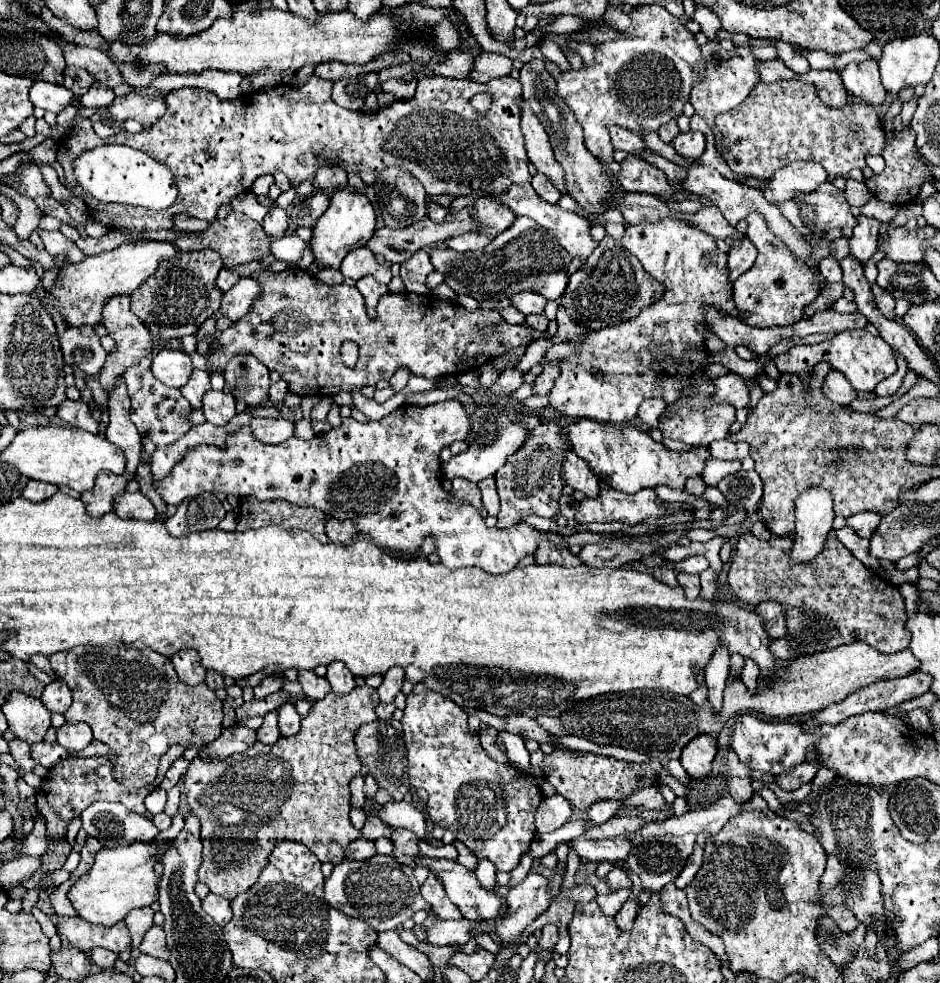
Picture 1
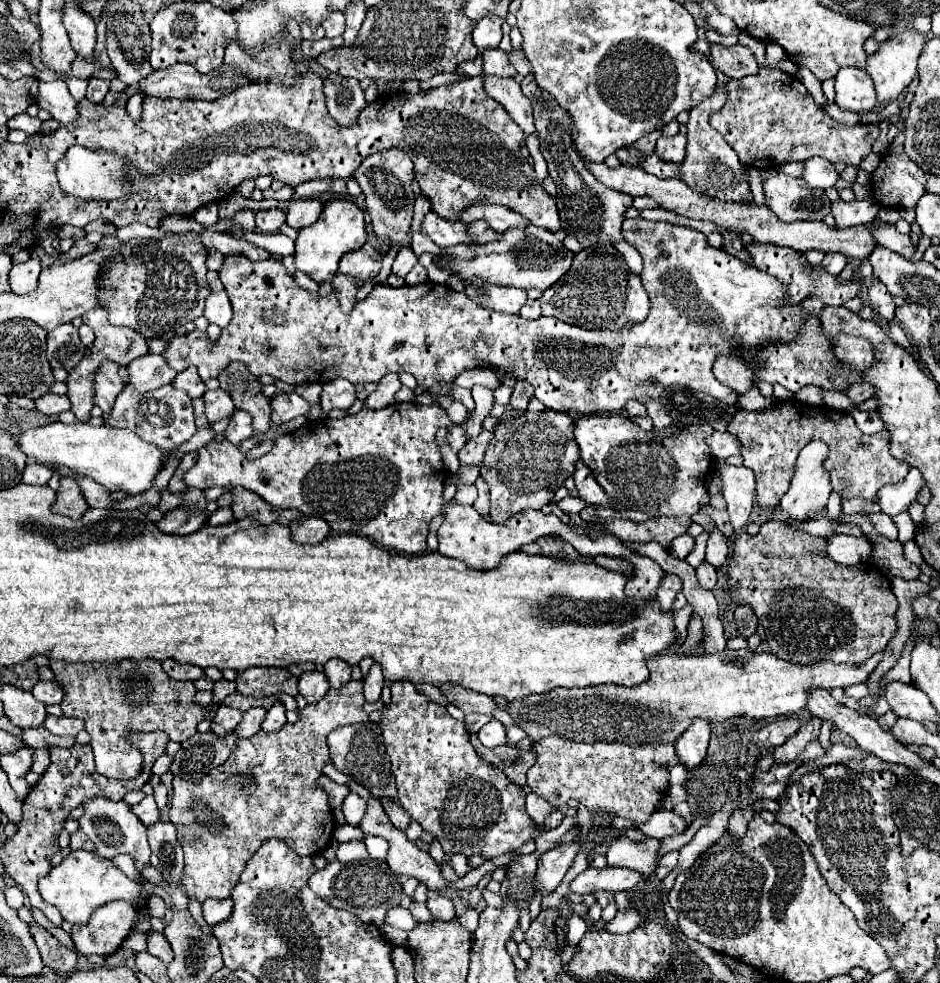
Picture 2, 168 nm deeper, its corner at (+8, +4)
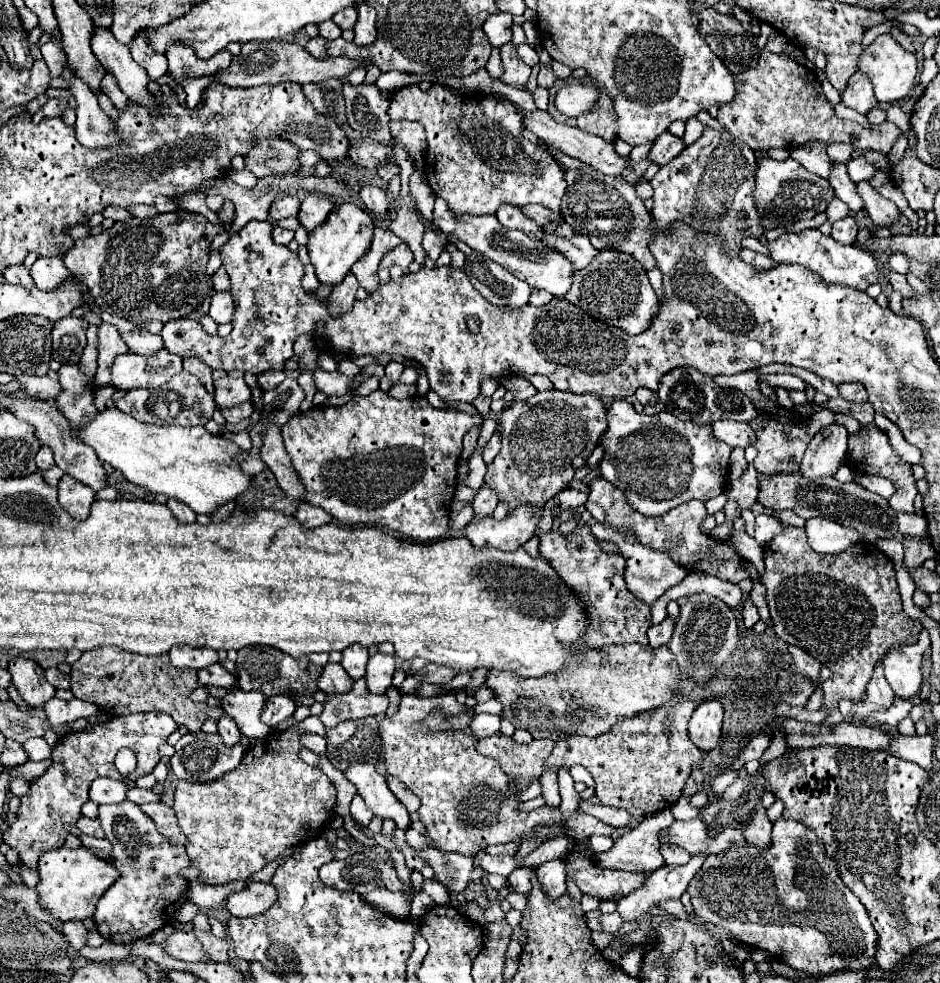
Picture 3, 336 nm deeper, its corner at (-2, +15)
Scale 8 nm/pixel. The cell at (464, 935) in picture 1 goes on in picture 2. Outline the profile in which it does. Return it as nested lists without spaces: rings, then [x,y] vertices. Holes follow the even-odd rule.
[[[404,907],[392,909],[392,911],[388,913],[388,917],[386,917],[386,923],[394,925],[394,927],[402,927],[402,929],[406,929],[406,931],[418,927],[418,919],[414,919],[412,913],[410,913],[408,909],[404,909]]]

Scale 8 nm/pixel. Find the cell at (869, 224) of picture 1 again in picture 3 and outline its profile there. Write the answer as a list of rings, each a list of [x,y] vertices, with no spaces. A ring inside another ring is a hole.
[[[832,162],[828,182],[830,182],[830,186],[834,188],[836,196],[838,196],[842,202],[846,202],[846,204],[850,206],[850,210],[852,210],[852,212],[862,210],[864,202],[862,202],[862,198],[858,196],[858,190],[856,190],[854,182],[850,180],[850,176],[848,176],[848,172],[846,172],[846,164],[844,164],[844,162],[842,162],[842,164]]]

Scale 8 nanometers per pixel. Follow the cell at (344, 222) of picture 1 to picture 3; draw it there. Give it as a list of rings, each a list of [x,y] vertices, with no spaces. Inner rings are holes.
[[[338,204],[330,212],[328,220],[310,232],[308,252],[310,252],[310,262],[316,268],[318,282],[334,286],[338,284],[338,280],[344,280],[344,276],[350,274],[352,264],[358,262],[358,258],[362,258],[370,250],[372,230],[374,222],[368,212],[364,212],[356,204]]]

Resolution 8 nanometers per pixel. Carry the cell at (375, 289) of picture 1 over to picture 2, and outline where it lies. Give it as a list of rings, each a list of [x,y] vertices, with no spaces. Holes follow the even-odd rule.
[[[338,273],[334,277],[334,289],[340,291],[340,309],[346,313],[346,311],[352,311],[352,307],[356,305],[356,293],[360,289],[360,283],[356,283],[356,279],[350,279],[350,275],[342,275]]]

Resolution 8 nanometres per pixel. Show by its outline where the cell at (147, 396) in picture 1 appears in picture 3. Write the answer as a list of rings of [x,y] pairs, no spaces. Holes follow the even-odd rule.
[[[184,370],[180,374],[176,374],[168,384],[164,384],[158,390],[140,388],[140,390],[126,392],[120,400],[116,400],[116,406],[118,406],[118,410],[130,414],[138,422],[178,424],[178,426],[204,426],[216,410],[214,396],[202,386],[202,382],[196,376],[192,376]]]

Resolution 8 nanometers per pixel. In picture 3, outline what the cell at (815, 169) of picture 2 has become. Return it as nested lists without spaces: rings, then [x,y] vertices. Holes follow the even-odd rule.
[[[860,156],[860,158],[850,158],[850,160],[846,162],[846,166],[848,166],[848,174],[850,174],[850,178],[852,178],[854,182],[870,180],[870,178],[876,174],[876,170],[878,170],[874,164],[866,162],[864,156]]]

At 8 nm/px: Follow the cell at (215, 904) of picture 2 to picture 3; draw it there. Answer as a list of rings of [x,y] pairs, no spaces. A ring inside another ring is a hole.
[[[250,882],[242,892],[228,896],[226,908],[232,916],[258,916],[276,902],[276,888],[272,884]]]

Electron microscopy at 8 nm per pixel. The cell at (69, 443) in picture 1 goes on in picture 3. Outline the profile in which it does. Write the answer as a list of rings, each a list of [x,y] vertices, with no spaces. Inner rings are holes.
[[[108,408],[96,414],[76,436],[92,446],[102,462],[120,470],[128,482],[140,484],[154,494],[178,498],[196,514],[214,514],[228,502],[236,502],[236,510],[248,512],[238,504],[238,498],[254,484],[254,476],[240,470],[238,456],[242,450],[224,436],[208,434],[204,426],[142,424],[118,408]]]

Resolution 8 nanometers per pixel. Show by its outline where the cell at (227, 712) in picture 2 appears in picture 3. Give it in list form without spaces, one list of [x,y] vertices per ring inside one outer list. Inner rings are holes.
[[[224,714],[224,716],[220,718],[220,722],[218,722],[218,734],[222,736],[222,740],[224,740],[228,746],[240,742],[240,738],[242,738],[242,734],[238,732],[238,726],[234,724],[234,720],[230,720],[228,714]]]

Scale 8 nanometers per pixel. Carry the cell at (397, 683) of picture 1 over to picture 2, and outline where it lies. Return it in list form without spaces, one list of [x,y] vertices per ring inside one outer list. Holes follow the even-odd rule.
[[[374,663],[370,667],[368,677],[364,679],[364,697],[368,703],[374,703],[380,699],[380,691],[384,687],[384,677],[382,677],[382,667],[378,663]]]

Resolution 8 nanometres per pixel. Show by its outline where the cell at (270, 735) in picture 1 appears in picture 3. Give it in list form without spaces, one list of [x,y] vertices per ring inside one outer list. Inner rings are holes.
[[[234,688],[220,700],[220,708],[224,708],[224,712],[234,718],[240,732],[252,740],[266,738],[272,732],[270,726],[260,722],[260,712],[264,704],[266,696],[262,692],[244,692],[240,688]]]

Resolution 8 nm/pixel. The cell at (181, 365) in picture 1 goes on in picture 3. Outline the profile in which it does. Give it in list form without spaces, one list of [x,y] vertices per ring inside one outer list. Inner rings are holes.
[[[166,350],[156,352],[150,358],[140,354],[126,352],[118,356],[112,364],[112,382],[116,390],[134,390],[134,388],[160,388],[174,374],[182,370],[182,358],[174,356]]]

